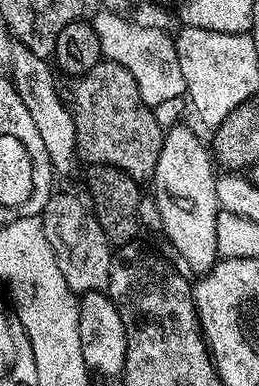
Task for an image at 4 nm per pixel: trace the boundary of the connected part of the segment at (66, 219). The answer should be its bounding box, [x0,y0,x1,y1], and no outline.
[40,191,112,295]

